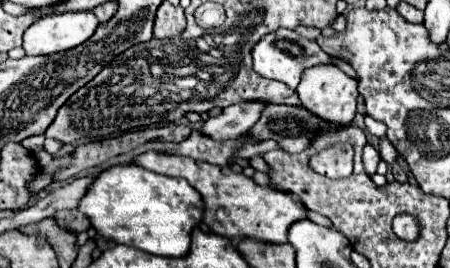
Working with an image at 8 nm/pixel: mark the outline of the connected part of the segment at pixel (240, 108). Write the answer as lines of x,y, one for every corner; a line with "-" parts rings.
248,101
248,103
236,103
230,105
222,111
218,117
210,117
204,125
200,125
200,133
214,141
228,141
228,139
238,139
248,133
248,129
258,121
262,109
266,105
258,101

